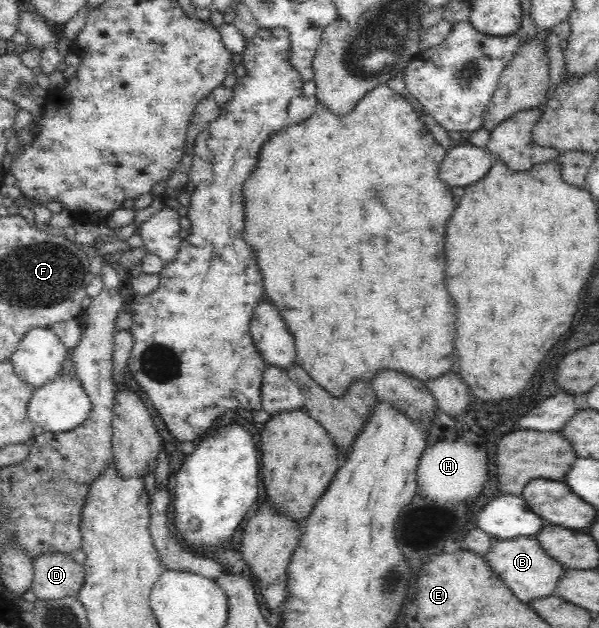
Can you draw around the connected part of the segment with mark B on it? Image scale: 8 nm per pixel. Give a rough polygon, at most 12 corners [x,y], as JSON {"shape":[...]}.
{"shape":[[534,536],[493,540],[489,570],[525,604],[555,594],[561,564]]}

